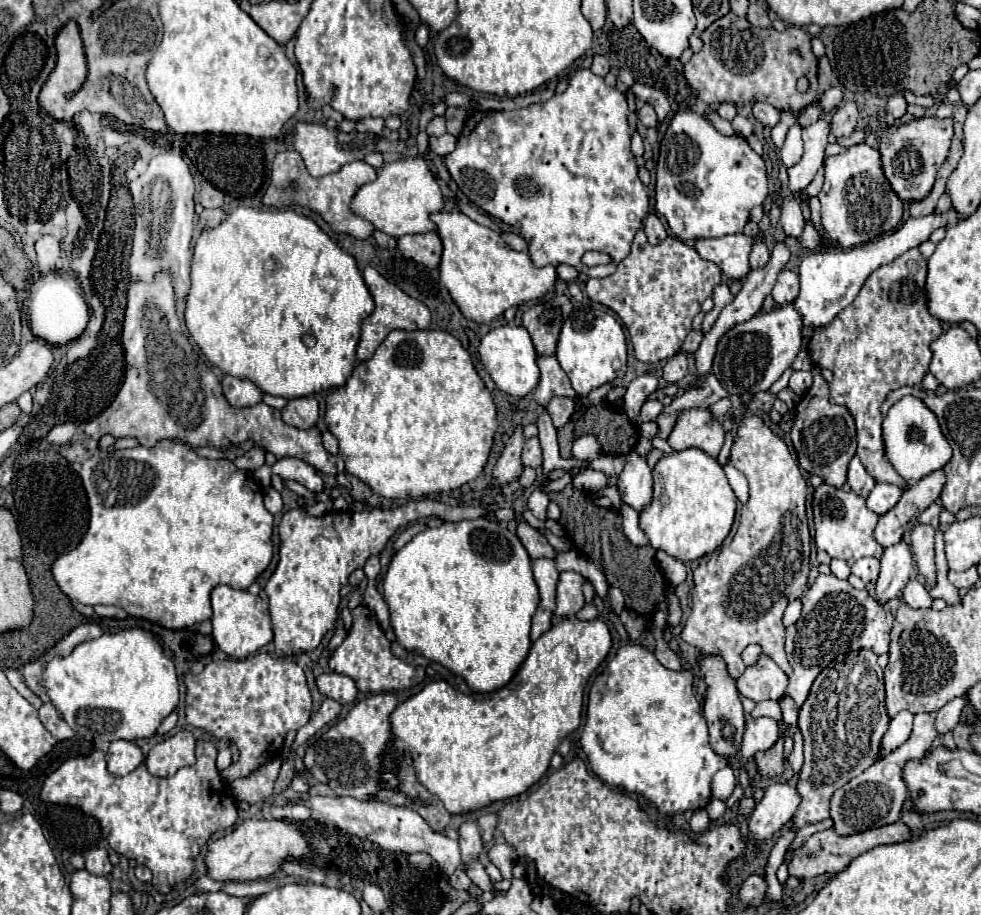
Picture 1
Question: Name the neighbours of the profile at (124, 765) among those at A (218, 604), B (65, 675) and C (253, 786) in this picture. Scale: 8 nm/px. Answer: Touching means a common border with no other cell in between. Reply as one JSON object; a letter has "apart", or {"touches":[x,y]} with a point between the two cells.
{"A":"apart","B":{"touches":[124,739]},"C":"apart"}

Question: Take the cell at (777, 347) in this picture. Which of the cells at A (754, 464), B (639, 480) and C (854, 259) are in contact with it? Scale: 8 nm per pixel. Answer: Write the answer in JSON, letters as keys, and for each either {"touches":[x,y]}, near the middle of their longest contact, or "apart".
{"A":"apart","B":"apart","C":{"touches":[799,314]}}

